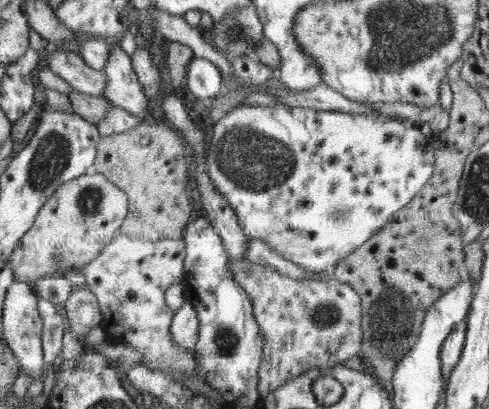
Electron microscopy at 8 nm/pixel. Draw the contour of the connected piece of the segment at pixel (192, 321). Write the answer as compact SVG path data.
M190 302L185 303L172 320L173 341L182 348L195 348L200 336L200 319Z

